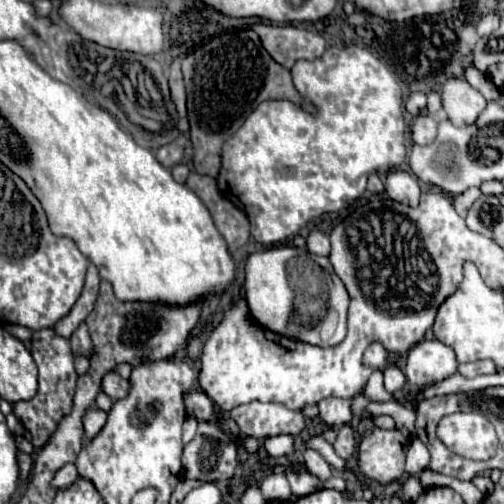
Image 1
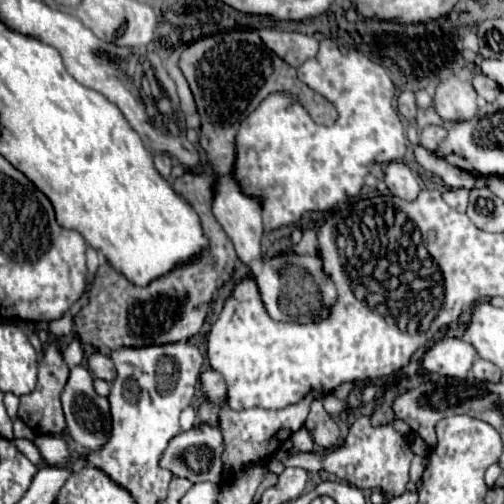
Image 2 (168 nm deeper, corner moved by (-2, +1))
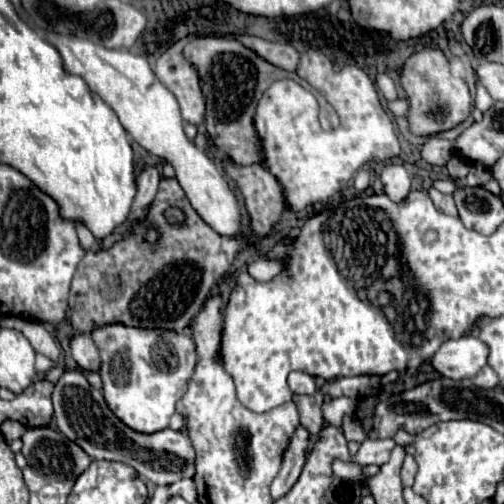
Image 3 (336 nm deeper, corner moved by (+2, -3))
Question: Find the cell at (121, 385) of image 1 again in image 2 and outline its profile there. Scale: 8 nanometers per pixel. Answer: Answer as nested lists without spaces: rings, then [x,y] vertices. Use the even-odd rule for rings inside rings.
[[[93,352],[87,358],[87,366],[89,366],[89,370],[91,370],[91,374],[95,378],[101,378],[105,382],[113,382],[115,380],[115,366],[113,366],[109,356],[105,356],[101,352]]]

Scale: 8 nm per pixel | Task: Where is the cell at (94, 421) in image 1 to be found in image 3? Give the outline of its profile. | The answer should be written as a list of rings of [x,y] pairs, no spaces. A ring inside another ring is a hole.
[[[65,370],[53,390],[55,422],[59,430],[75,444],[79,444],[93,460],[115,460],[137,470],[143,480],[159,484],[173,484],[195,476],[195,448],[185,432],[165,428],[151,436],[131,432],[105,404],[103,394],[95,390],[83,372]]]

